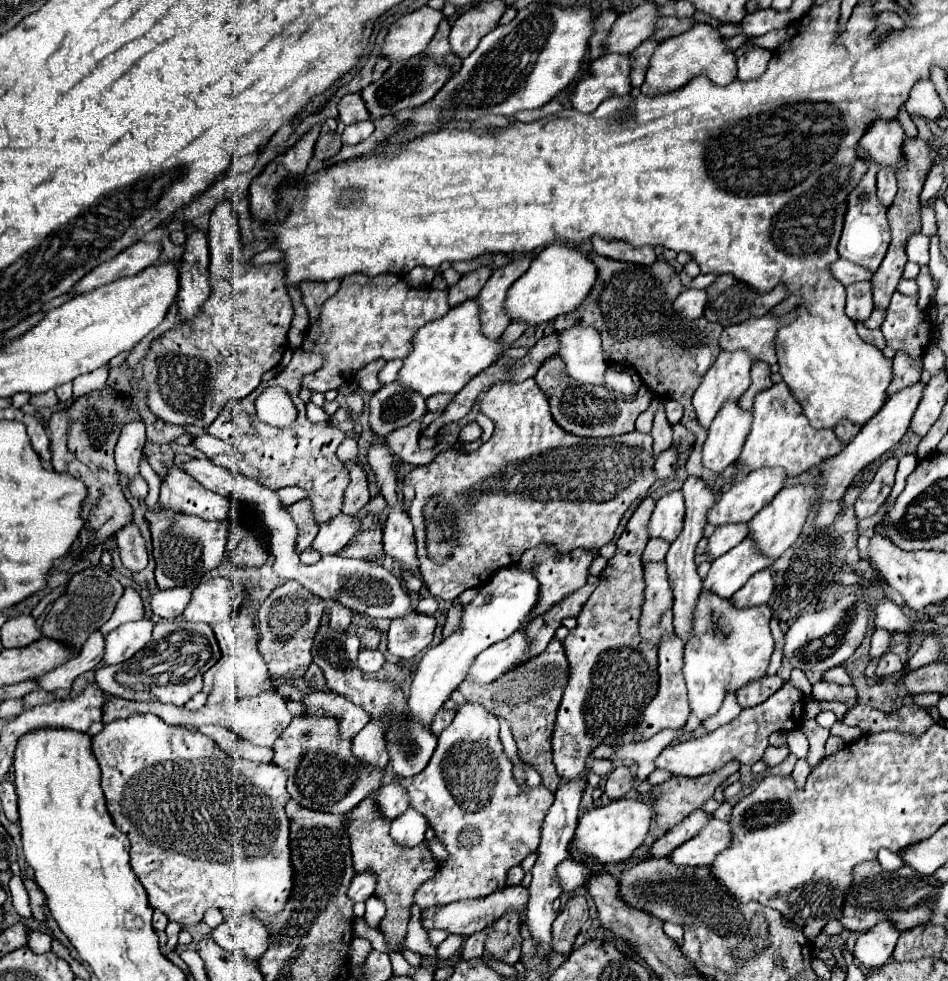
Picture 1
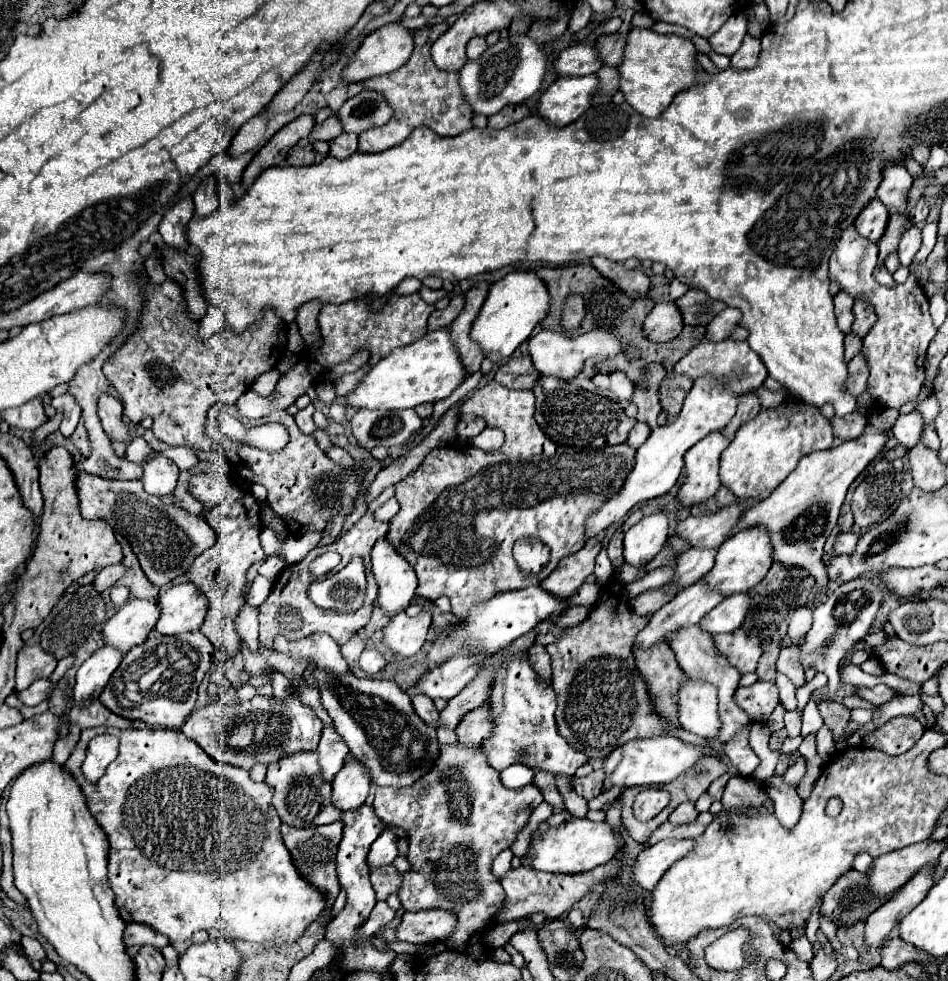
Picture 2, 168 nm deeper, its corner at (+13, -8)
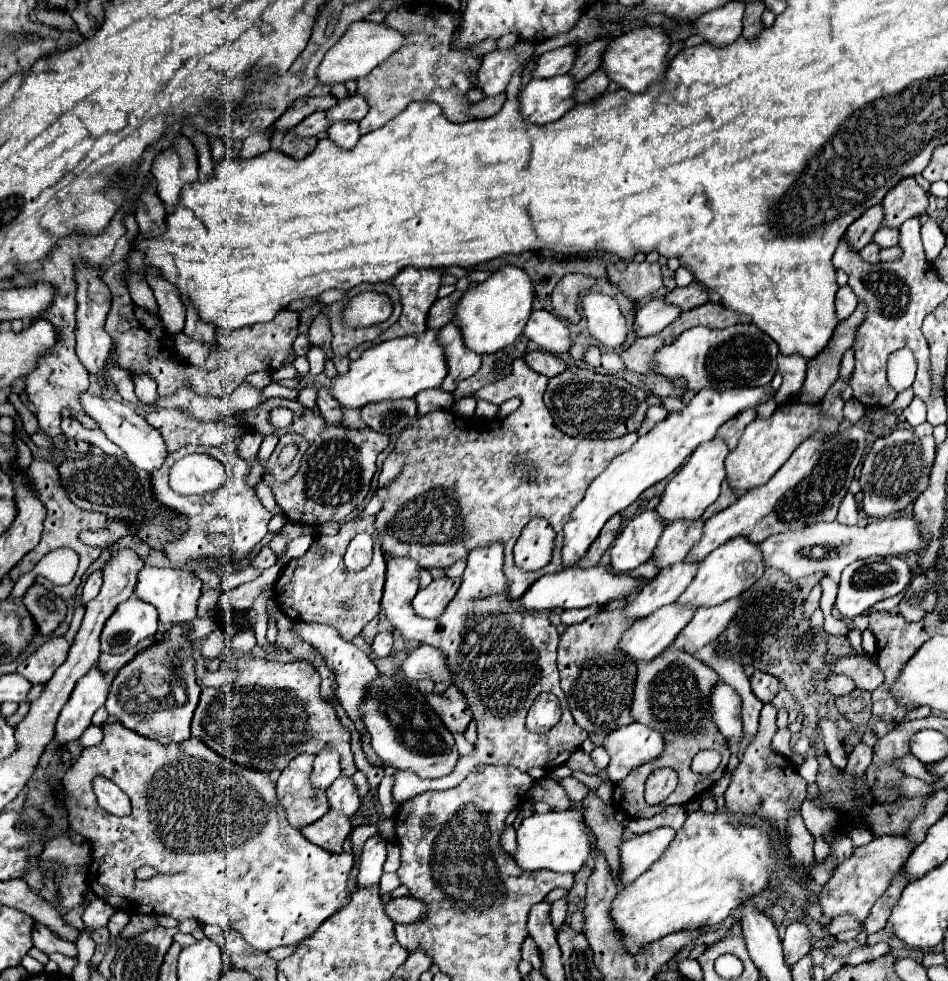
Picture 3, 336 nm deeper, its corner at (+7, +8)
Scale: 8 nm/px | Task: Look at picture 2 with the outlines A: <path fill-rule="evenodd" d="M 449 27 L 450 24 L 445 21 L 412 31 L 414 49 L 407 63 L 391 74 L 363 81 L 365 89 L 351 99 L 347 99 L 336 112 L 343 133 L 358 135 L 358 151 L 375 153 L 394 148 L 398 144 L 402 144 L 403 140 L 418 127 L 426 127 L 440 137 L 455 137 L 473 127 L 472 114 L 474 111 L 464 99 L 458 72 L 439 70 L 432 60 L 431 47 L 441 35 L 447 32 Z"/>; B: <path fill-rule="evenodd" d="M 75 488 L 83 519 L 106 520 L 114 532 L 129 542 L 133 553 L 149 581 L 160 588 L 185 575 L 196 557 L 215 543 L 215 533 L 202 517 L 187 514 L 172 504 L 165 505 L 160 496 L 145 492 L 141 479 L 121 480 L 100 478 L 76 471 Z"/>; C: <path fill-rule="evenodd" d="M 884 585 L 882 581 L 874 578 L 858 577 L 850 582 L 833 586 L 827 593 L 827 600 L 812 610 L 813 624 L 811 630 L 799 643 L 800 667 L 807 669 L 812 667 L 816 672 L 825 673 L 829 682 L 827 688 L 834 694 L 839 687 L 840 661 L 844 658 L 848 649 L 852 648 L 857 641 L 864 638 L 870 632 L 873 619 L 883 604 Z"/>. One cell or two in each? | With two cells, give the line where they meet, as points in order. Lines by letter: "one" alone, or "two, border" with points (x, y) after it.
A: two, border (365, 89), (378, 92), (391, 108), (392, 114), (382, 125), (357, 134)
B: one
C: one

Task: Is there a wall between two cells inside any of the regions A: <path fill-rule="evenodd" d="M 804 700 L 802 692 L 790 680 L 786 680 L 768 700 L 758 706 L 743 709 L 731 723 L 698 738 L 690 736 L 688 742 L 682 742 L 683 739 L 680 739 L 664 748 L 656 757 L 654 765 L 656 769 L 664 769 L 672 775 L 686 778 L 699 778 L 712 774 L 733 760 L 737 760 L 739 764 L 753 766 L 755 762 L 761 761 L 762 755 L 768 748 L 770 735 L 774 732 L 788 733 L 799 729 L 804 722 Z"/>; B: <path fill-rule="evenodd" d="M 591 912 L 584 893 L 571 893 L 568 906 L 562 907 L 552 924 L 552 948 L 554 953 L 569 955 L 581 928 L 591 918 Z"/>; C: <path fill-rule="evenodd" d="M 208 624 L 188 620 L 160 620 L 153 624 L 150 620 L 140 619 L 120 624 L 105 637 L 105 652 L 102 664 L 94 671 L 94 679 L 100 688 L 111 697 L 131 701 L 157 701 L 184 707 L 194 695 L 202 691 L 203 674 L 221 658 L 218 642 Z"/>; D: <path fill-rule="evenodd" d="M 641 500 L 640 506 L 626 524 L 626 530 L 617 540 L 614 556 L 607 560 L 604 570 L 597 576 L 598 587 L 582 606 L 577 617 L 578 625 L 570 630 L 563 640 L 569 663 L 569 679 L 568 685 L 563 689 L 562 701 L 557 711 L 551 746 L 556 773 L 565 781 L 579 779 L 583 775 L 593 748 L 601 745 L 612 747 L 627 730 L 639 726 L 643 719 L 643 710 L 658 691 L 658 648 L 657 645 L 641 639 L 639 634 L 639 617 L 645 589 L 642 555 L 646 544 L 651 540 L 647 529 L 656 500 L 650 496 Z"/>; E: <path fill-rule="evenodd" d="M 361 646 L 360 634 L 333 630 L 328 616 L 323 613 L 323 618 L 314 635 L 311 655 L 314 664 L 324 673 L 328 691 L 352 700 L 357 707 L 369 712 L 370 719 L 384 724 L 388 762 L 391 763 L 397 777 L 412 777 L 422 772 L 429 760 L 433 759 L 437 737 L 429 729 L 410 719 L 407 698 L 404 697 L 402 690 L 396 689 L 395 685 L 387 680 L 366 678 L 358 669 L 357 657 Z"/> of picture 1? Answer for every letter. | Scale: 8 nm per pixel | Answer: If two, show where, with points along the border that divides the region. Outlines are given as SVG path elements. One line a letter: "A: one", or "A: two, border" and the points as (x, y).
A: one
B: one
C: two, border (154, 624), (151, 638), (130, 658), (119, 663), (102, 664)
D: one
E: one

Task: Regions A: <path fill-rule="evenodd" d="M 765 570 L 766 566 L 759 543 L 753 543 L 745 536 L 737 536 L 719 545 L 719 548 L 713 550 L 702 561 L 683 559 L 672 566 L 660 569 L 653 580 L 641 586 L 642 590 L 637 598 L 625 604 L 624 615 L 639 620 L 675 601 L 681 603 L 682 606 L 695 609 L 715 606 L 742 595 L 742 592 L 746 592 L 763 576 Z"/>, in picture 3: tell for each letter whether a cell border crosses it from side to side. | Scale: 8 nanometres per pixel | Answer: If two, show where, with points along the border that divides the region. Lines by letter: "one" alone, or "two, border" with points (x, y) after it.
A: two, border (701, 561), (691, 581), (676, 600)

